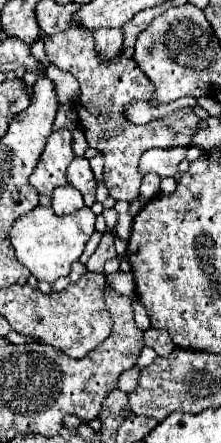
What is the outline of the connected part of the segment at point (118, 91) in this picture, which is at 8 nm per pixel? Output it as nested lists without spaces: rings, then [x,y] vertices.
[[[86,28],[66,30],[62,34],[44,38],[46,54],[50,62],[54,62],[60,70],[72,72],[80,82],[80,98],[76,100],[76,110],[80,118],[80,126],[86,134],[86,140],[92,148],[104,152],[104,184],[110,190],[110,196],[116,200],[132,202],[138,198],[143,176],[138,174],[138,158],[142,152],[150,148],[176,148],[176,146],[192,146],[192,136],[198,130],[200,118],[192,108],[182,108],[172,112],[168,118],[152,120],[148,124],[132,124],[126,118],[126,108],[132,100],[148,100],[150,98],[150,82],[146,82],[142,70],[138,70],[136,62],[130,58],[118,58],[102,64],[94,54],[92,32]]]

